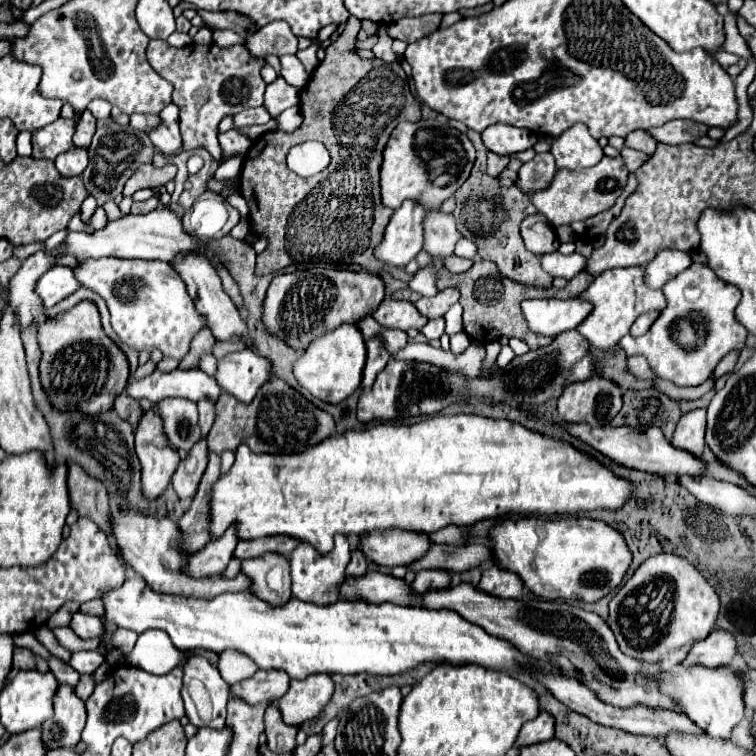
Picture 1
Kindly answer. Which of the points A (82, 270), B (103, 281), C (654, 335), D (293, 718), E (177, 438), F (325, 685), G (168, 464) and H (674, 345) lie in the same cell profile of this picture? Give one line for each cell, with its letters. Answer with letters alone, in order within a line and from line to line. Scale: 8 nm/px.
A B
C H
D F
E
G

